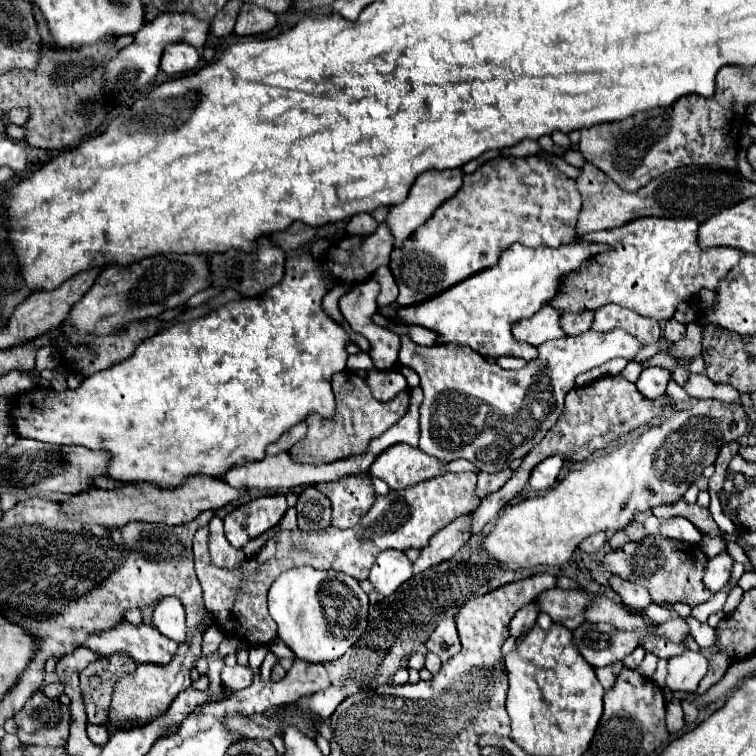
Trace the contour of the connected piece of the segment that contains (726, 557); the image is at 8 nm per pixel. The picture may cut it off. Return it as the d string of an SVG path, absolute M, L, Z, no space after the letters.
M727 551L715 555L713 559L709 559L707 571L705 571L705 585L711 593L717 593L731 577L731 567L733 567L733 559Z

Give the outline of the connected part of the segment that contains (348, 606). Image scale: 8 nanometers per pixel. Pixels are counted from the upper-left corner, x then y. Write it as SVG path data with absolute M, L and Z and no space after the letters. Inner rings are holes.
M295 567L275 579L269 589L269 613L279 629L279 639L307 663L329 663L355 645L367 627L367 593L359 581L337 571Z

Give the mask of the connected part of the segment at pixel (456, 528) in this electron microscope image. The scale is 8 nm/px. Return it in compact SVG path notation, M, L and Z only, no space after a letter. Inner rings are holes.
M467 513L467 517L457 517L451 525L431 537L429 545L421 549L419 559L413 563L413 573L423 573L429 567L451 559L471 537L471 517L473 513Z

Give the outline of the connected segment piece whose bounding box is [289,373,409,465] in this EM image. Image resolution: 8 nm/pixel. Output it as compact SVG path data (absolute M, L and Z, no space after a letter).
M335 373L331 387L333 387L335 403L337 403L335 417L325 419L325 417L317 417L317 413L311 413L311 417L305 419L307 437L303 437L303 441L297 441L297 445L289 449L293 461L321 465L321 463L333 463L339 459L347 459L351 455L361 455L369 447L371 439L383 435L409 409L409 391L399 393L395 399L387 403L381 403L373 399L367 383L359 375L353 375L353 373Z

